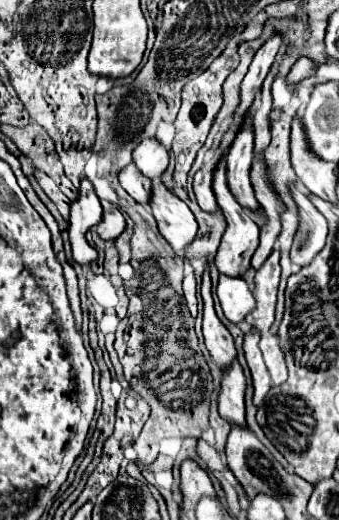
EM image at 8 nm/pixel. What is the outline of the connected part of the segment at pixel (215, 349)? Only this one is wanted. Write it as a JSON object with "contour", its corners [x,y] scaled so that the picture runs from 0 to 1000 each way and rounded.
{"contour":[[[605,521],[605,529],[599,529],[593,571],[599,571],[599,648],[605,648],[605,667],[617,671],[628,694],[652,710],[670,710],[699,690],[699,671],[687,663],[681,640],[646,617],[646,610],[640,610],[640,602],[628,594],[617,521]]]}

